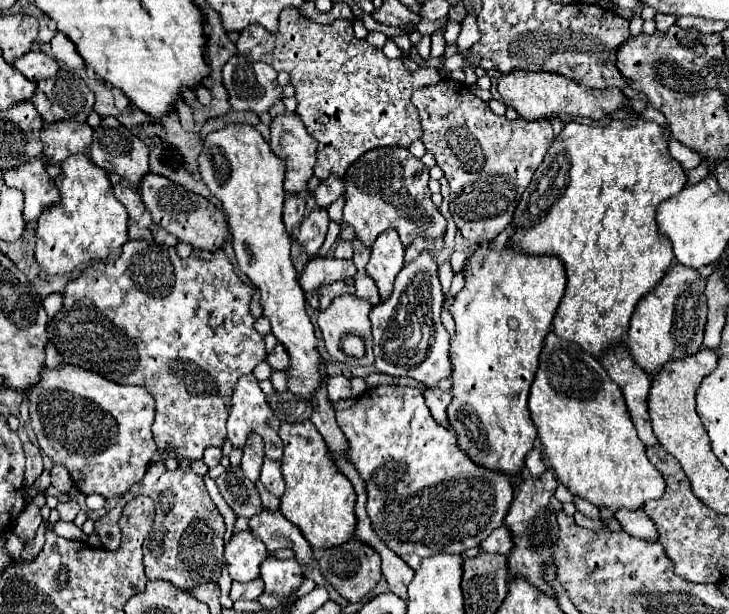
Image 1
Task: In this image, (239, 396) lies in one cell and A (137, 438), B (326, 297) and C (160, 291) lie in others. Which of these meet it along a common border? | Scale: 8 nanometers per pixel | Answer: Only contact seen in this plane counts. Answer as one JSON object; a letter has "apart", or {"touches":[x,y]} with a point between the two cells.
{"A":"apart","B":"apart","C":{"touches":[230,402]}}

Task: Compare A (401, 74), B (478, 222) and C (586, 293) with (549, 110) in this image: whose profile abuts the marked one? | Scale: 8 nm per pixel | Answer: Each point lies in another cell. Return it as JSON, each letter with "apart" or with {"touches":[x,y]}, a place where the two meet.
{"A":"apart","B":{"touches":[534,119]},"C":{"touches":[586,121]}}

